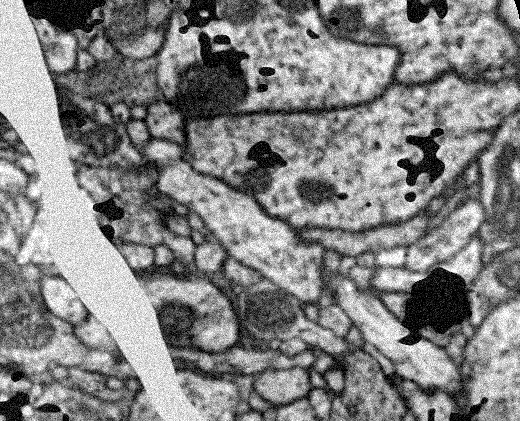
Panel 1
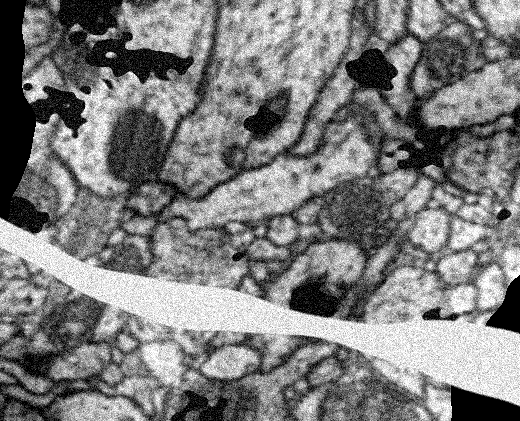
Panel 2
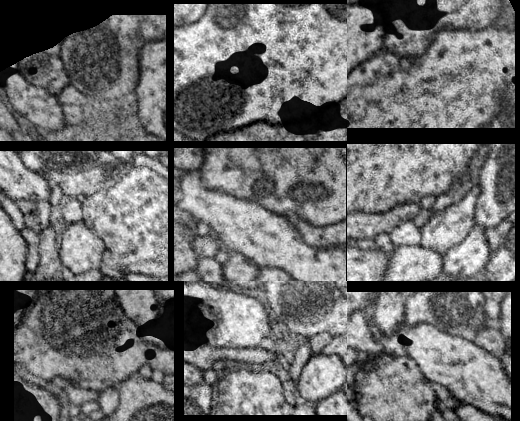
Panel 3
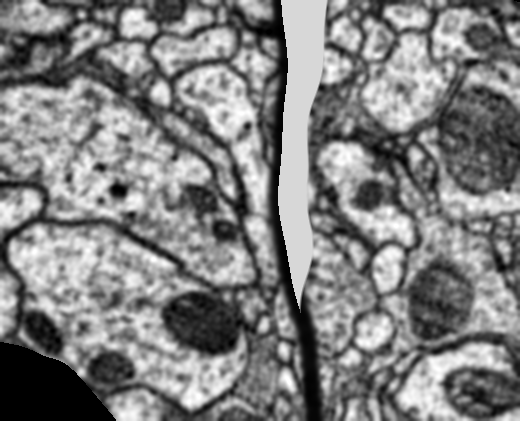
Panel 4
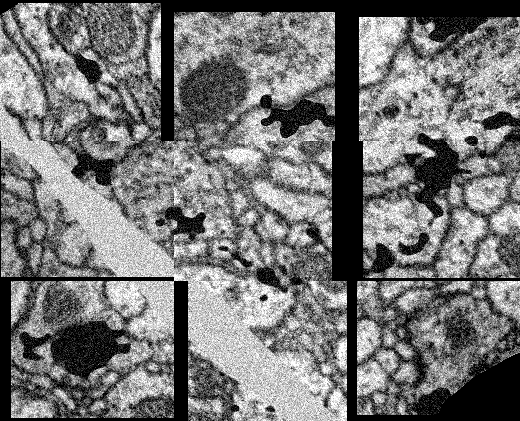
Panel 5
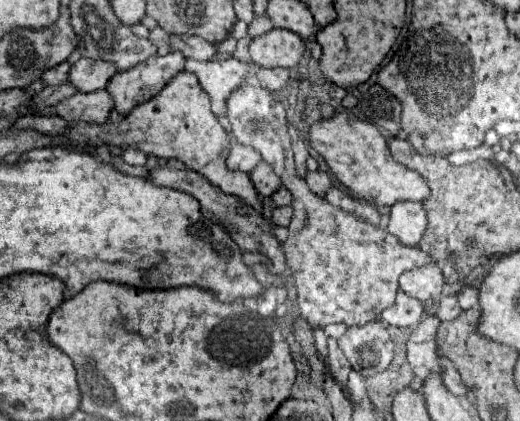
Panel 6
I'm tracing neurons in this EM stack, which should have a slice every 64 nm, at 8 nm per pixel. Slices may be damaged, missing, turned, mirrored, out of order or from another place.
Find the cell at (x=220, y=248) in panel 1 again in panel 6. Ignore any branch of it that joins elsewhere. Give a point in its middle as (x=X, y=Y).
(x=265, y=180)

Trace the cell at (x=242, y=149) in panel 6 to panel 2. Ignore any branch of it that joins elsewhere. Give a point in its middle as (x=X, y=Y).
(x=307, y=214)

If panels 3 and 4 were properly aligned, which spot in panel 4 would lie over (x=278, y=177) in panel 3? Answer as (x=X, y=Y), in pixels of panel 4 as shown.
(x=205, y=223)

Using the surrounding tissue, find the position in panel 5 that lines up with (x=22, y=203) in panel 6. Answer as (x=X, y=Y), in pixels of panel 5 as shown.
(x=484, y=106)

